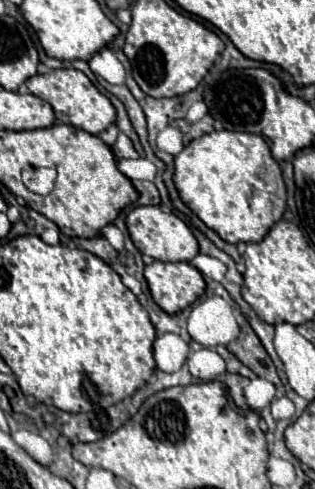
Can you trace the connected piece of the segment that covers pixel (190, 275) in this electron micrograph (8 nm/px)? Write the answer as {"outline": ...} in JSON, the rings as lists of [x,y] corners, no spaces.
{"outline":[[[154,261],[144,271],[156,305],[174,315],[204,295],[206,281],[192,263]]]}

